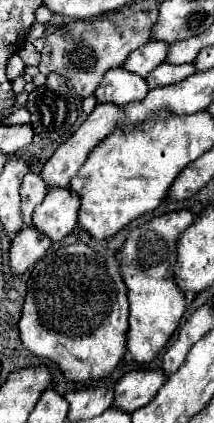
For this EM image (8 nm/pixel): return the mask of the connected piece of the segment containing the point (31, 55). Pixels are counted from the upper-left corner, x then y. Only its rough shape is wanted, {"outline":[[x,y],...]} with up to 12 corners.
{"outline":[[27,40],[19,56],[27,66],[39,64],[39,52]]}

